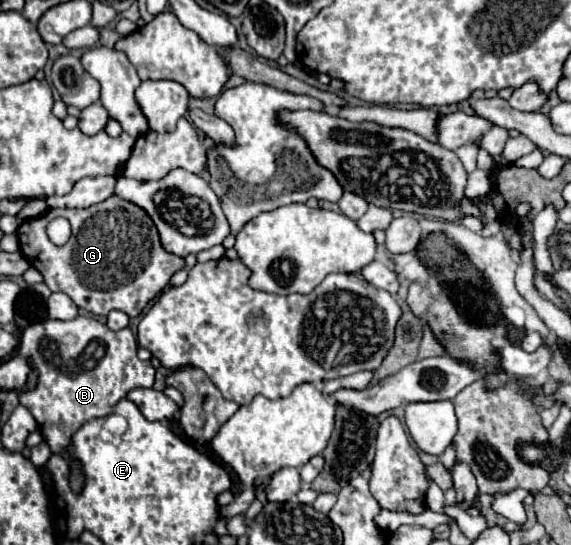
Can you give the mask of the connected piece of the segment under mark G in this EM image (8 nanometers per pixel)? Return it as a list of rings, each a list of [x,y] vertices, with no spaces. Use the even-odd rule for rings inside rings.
[[[117,195],[89,209],[49,209],[43,217],[29,219],[19,227],[19,243],[21,253],[25,253],[27,261],[43,275],[51,291],[61,291],[69,295],[77,307],[103,317],[113,309],[137,317],[149,301],[161,295],[173,273],[185,267],[183,257],[163,249],[157,227],[147,211]],[[57,217],[65,217],[73,227],[73,235],[63,247],[53,245],[47,237],[47,225]],[[163,261],[171,265],[163,267]]]

